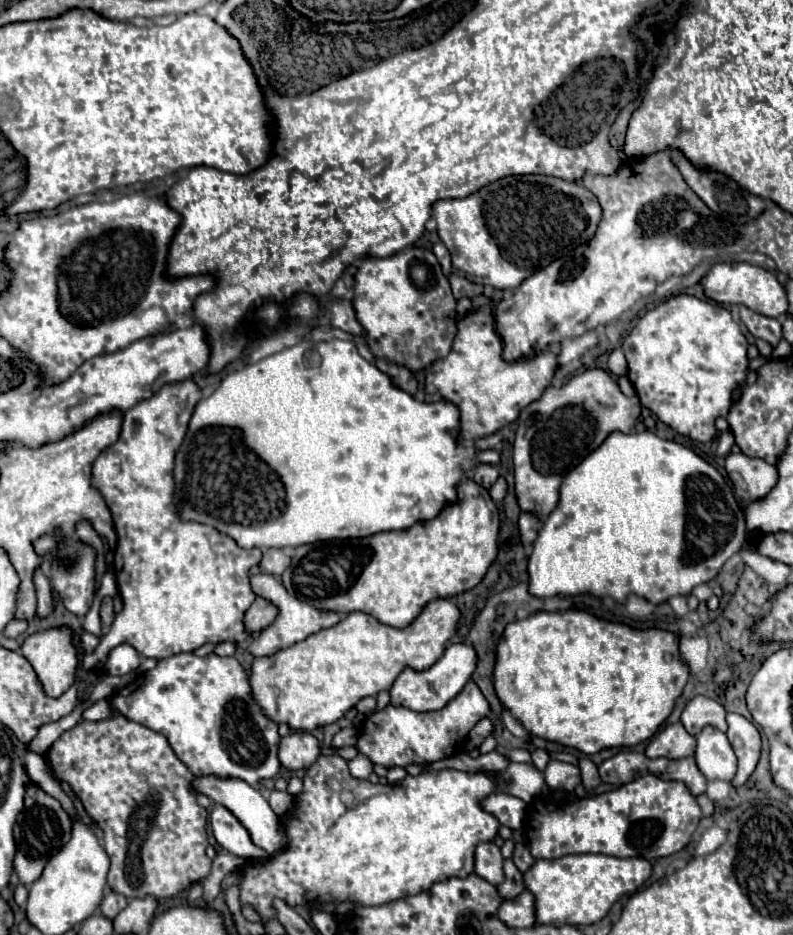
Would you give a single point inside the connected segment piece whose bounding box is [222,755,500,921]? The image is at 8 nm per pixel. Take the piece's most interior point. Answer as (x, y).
(348, 840)

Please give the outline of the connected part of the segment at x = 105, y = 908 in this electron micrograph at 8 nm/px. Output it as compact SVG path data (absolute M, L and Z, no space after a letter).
M108 891L100 903L100 913L108 919L114 919L124 907L128 905L128 899L120 893L114 893L114 891Z

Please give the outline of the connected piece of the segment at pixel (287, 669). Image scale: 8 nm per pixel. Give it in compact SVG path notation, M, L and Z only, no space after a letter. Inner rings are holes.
M434 599L424 611L406 627L396 629L376 621L366 613L348 613L338 625L330 629L322 629L308 639L274 653L272 657L258 657L252 663L252 693L258 705L262 705L264 713L278 723L290 725L294 731L312 731L316 727L324 727L336 723L344 713L362 697L376 697L380 691L388 691L398 677L398 673L408 665L414 671L426 671L432 667L444 653L446 643L456 635L456 625L460 621L460 609L454 599Z

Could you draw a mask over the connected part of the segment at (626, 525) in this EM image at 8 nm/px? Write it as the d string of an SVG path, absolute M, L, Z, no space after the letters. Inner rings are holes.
M650 431L644 433L612 433L594 453L590 453L590 457L586 457L578 467L574 467L562 481L562 495L560 495L560 503L558 507L550 513L550 517L546 519L544 527L538 533L538 539L534 541L534 549L528 561L528 575L530 575L530 593L536 597L554 597L554 595L594 595L594 597L612 597L616 603L624 603L626 597L638 595L654 605L664 603L666 599L674 597L674 595L690 595L692 589L696 585L708 583L712 579L718 577L722 565L742 549L742 545L746 543L746 521L744 521L744 513L740 509L740 505L736 503L734 491L730 489L728 481L710 465L706 463L702 457L698 457L692 449L674 443L674 441L666 441L656 437Z

